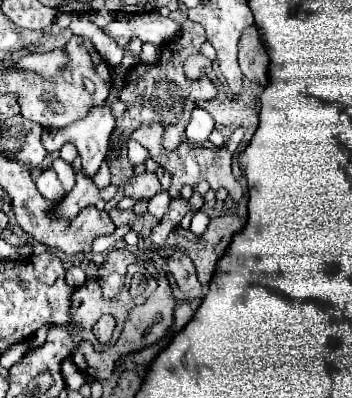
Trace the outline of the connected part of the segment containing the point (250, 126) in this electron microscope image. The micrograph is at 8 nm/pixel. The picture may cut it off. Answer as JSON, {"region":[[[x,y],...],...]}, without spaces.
{"region":[[[256,85],[256,89],[250,89],[246,93],[238,97],[228,97],[224,93],[222,87],[218,87],[218,95],[210,101],[200,101],[198,105],[202,109],[206,109],[214,121],[216,121],[216,129],[224,135],[224,139],[228,139],[236,127],[244,127],[246,129],[246,137],[244,137],[244,143],[250,141],[250,137],[254,135],[256,127],[258,127],[258,107],[256,107],[256,101],[260,97],[260,89]]]}

